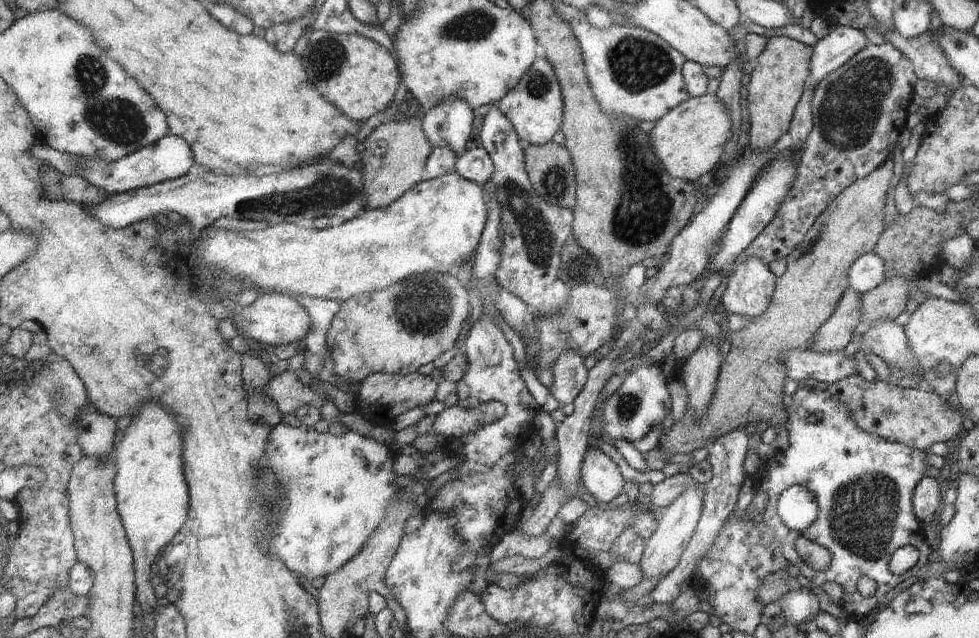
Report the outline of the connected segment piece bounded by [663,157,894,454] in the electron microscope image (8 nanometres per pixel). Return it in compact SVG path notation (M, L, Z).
M890 157L869 175L859 178L854 184L845 188L834 201L829 202L824 212L806 232L802 242L785 258L786 272L777 279L772 300L764 314L750 320L752 324L744 326L738 332L730 331L726 336L727 349L720 367L714 396L705 413L700 417L696 417L694 412L686 414L681 421L673 425L670 432L663 436L664 441L668 440L668 444L670 444L670 436L680 438L680 442L676 442L674 446L674 453L694 454L694 450L704 448L706 444L710 446L718 437L745 428L748 422L758 423L760 420L765 420L768 426L773 427L778 427L779 423L786 424L786 408L782 396L783 384L788 378L785 364L783 367L779 357L782 351L788 349L810 352L809 347L817 330L832 316L842 294L849 288L849 268L858 257L874 250L886 228L884 207L893 170L894 161L893 157Z

